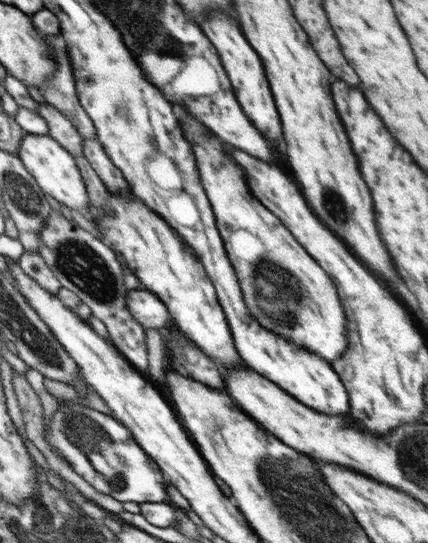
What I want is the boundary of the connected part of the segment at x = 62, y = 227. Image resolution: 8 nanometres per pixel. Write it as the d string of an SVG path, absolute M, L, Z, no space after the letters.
M51 208L49 217L41 230L40 255L47 267L63 287L78 295L79 300L90 308L95 318L99 318L109 332L109 341L122 356L138 371L147 371L149 354L144 327L131 316L127 308L127 288L123 283L124 269L118 255L91 233L81 229L76 222L69 220Z

